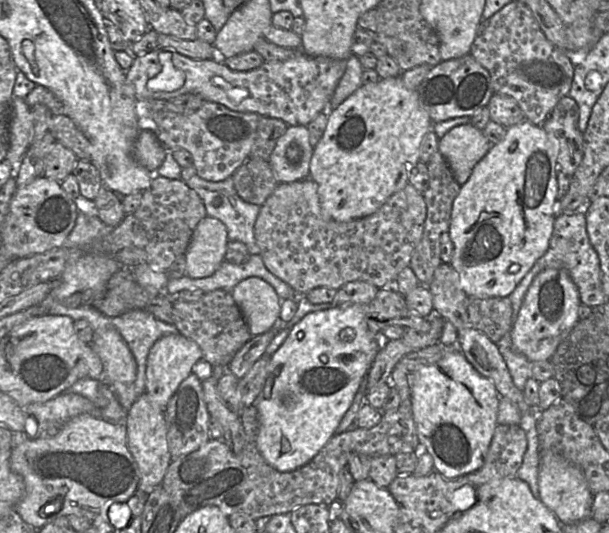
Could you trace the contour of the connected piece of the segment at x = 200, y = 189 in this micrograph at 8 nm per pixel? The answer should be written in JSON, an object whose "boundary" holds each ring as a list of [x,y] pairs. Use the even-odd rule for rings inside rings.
{"boundary":[[[197,174],[184,181],[202,199],[207,216],[225,224],[229,241],[239,241],[246,245],[250,255],[260,255],[256,243],[254,227],[259,216],[259,205],[245,202],[237,195],[232,176],[219,182],[207,181]],[[220,197],[222,204],[213,206],[212,201]]]}

